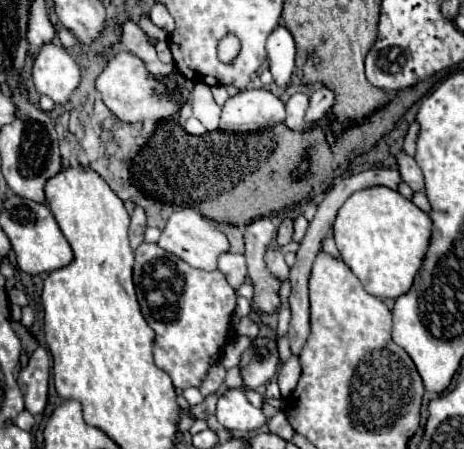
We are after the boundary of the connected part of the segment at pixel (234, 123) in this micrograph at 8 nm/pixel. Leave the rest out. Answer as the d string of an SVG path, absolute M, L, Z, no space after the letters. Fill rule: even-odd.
M241 90L225 102L219 128L225 132L251 132L255 128L275 126L275 120L285 120L285 104L277 96L269 90Z

